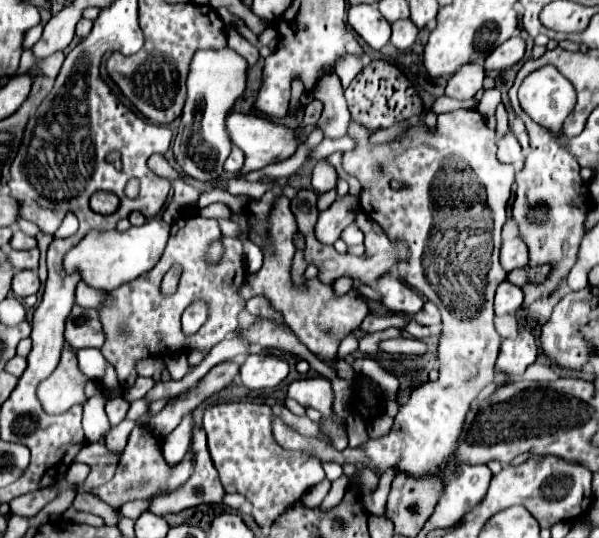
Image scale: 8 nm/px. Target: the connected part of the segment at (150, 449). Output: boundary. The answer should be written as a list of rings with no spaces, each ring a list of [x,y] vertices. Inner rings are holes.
[[[135,427],[129,435],[129,441],[127,441],[127,447],[123,451],[117,473],[111,479],[113,487],[107,489],[107,483],[105,483],[105,487],[95,489],[93,493],[99,495],[105,503],[109,503],[115,511],[119,511],[119,507],[123,503],[135,501],[135,499],[149,499],[157,493],[157,489],[165,489],[165,491],[177,489],[181,483],[185,483],[185,479],[189,479],[191,471],[193,471],[193,461],[191,461],[189,453],[185,455],[185,459],[175,469],[169,469],[161,451],[159,451],[159,439],[151,433],[151,429],[149,427]]]

